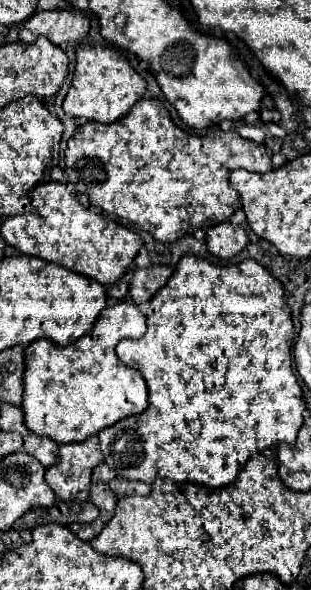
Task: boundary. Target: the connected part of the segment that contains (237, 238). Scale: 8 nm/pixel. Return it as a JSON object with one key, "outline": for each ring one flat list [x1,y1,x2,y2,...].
{"outline":[[229,221,219,223,207,231,207,249,211,255,227,259,237,255,249,243,243,227,233,227]]}

